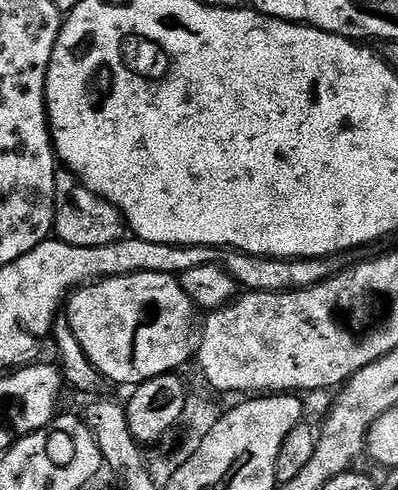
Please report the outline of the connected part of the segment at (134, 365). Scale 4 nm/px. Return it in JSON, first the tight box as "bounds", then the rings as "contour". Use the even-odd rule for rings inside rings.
{"bounds":[66,273,194,387],"contour":[[[131,273],[125,277],[106,277],[103,281],[89,283],[75,290],[66,301],[66,316],[70,327],[74,331],[74,339],[78,339],[78,343],[82,347],[82,351],[86,351],[90,363],[104,377],[105,382],[112,384],[113,381],[116,385],[128,385],[127,387],[138,386],[143,381],[161,377],[164,373],[175,374],[179,365],[186,364],[191,357],[193,360],[194,333],[192,337],[192,313],[194,314],[194,306],[191,299],[186,295],[186,291],[180,285],[179,280],[170,273]]]}

